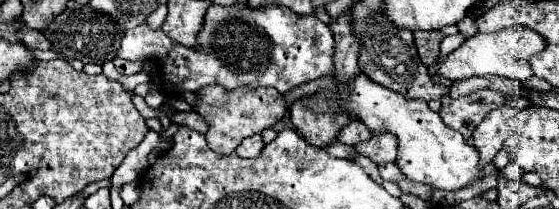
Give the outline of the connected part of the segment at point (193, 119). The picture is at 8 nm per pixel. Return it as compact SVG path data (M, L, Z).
M189 111L189 113L177 113L173 117L173 123L179 123L179 125L185 125L185 127L191 127L199 133L207 133L207 121L195 113L195 111Z

